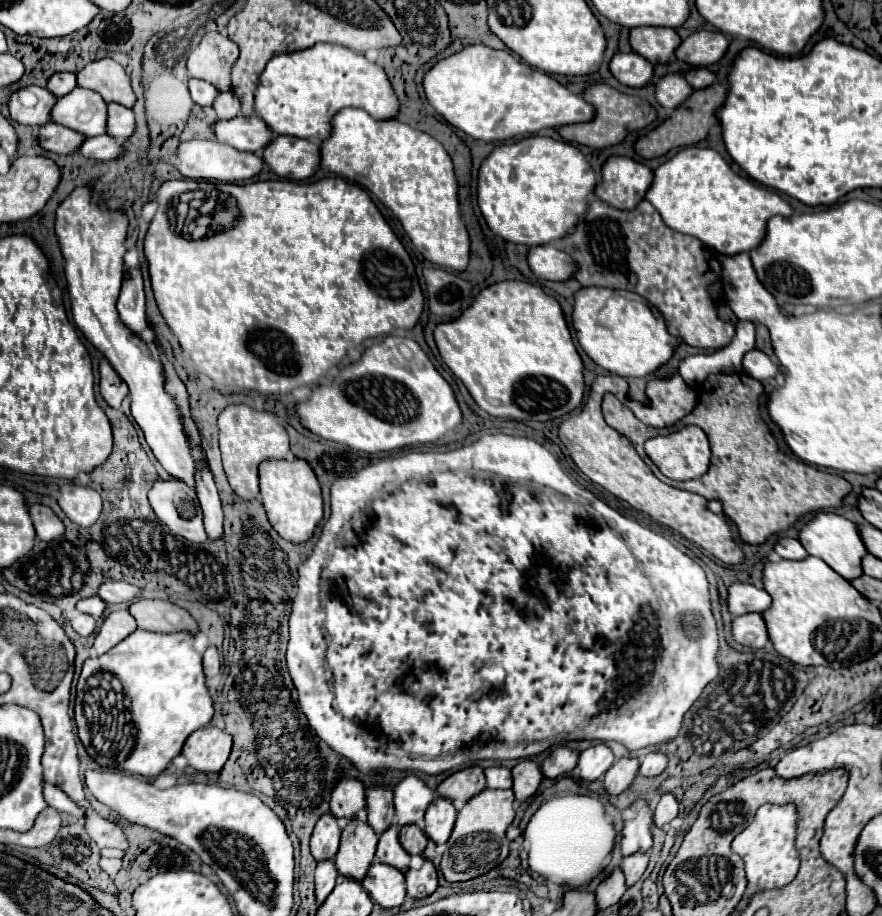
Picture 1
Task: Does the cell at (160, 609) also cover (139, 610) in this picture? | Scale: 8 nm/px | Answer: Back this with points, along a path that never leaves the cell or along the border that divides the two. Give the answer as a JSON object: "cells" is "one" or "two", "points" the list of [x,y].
{"cells":"one","points":[[149,610]]}

